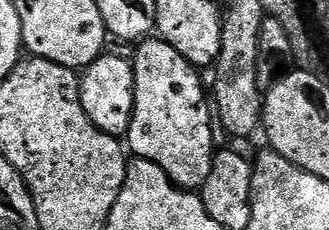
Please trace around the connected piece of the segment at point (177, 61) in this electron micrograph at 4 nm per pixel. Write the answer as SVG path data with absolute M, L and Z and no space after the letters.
M152 35L147 39L141 40L139 44L135 46L136 57L132 61L132 69L136 72L136 99L134 103L134 115L132 116L132 122L128 128L126 134L126 145L129 150L132 149L136 152L135 156L141 161L149 161L154 163L158 167L162 167L162 171L166 171L168 180L180 186L181 189L189 191L199 190L206 183L206 179L210 175L210 167L212 166L212 159L218 152L218 144L216 145L216 137L212 134L212 117L214 121L214 109L210 104L208 106L208 99L210 103L210 93L204 90L204 81L199 77L197 66L191 65L182 55L178 55L178 51L174 51L174 47L170 43L166 43L159 36Z

